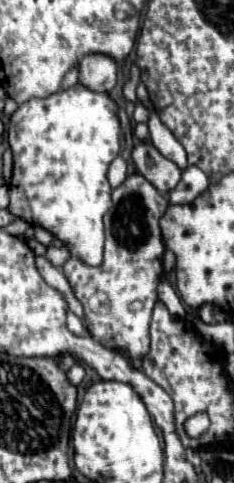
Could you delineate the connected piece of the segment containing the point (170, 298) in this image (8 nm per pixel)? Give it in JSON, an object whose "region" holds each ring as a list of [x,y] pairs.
{"region":[[[162,280],[157,288],[158,299],[169,308],[169,312],[173,312],[173,316],[181,316],[185,318],[185,306],[179,300],[175,288],[167,281]]]}

